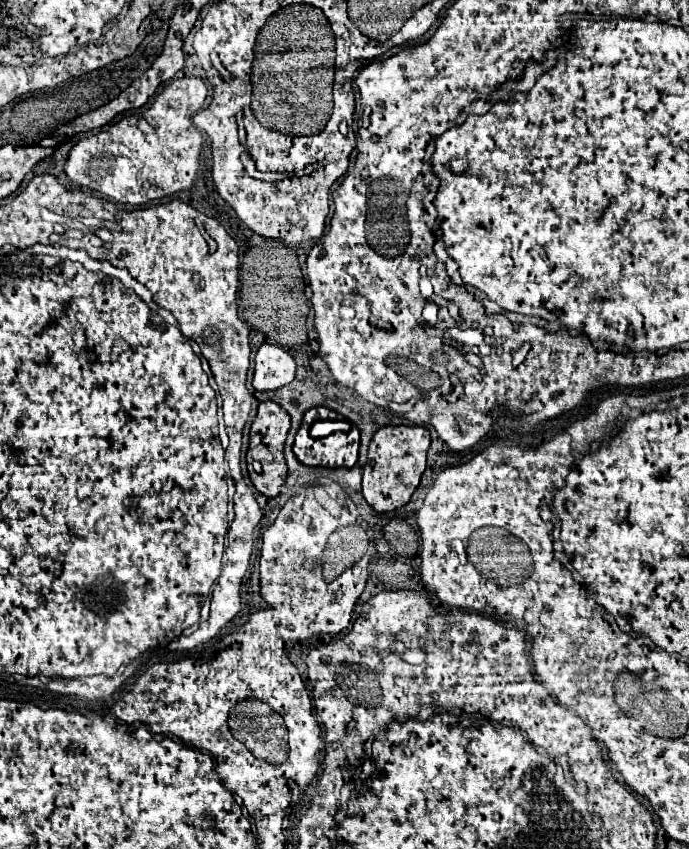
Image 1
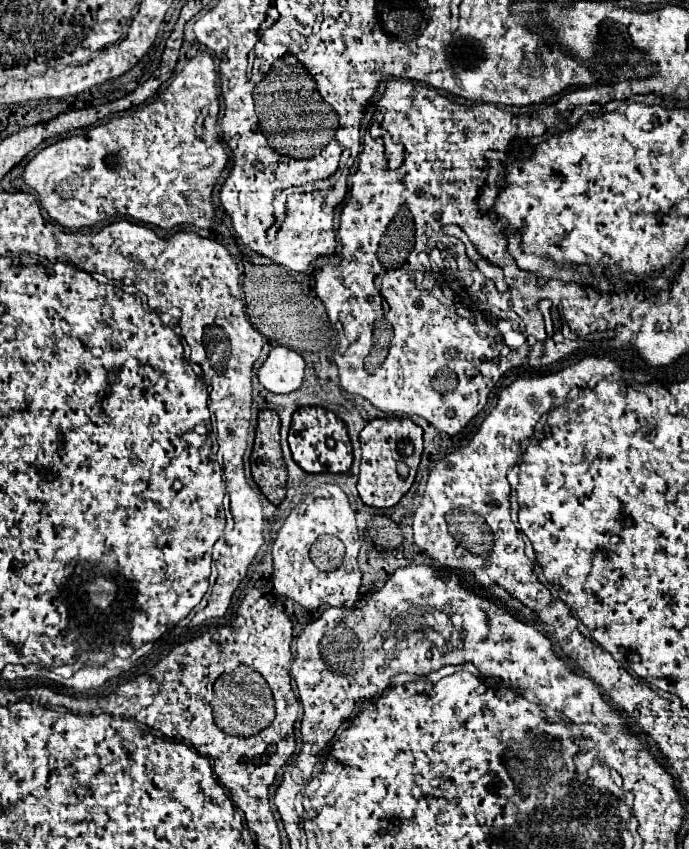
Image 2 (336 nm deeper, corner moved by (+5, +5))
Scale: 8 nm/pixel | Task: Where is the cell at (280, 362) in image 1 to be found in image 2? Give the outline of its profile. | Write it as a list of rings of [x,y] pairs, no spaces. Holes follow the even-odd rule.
[[[275,346],[259,368],[259,382],[275,394],[289,394],[303,382],[305,360],[291,348]]]

